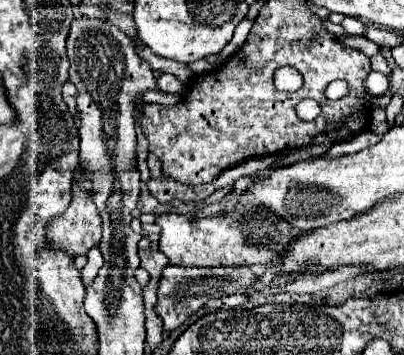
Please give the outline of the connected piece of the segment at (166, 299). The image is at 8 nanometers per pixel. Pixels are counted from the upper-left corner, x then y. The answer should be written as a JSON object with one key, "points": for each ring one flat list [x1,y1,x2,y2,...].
{"points":[[167,266,165,270,181,270,181,280,173,280,171,276,163,276,159,280,157,312,163,318,165,330,179,328,185,320,189,320,211,298,223,298,227,294,241,292,243,282,247,282,247,268,179,268,179,266]]}

